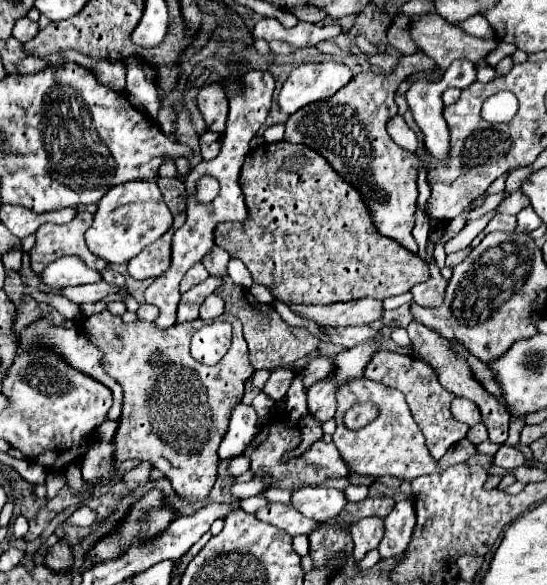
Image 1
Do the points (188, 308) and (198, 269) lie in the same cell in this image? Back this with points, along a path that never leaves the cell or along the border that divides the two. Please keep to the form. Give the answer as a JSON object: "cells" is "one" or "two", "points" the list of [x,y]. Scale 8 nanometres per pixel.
{"cells":"two","points":[[181,293],[188,292],[191,288],[193,288],[193,286],[201,284],[201,282],[204,282],[207,278],[209,278],[210,275]]}

